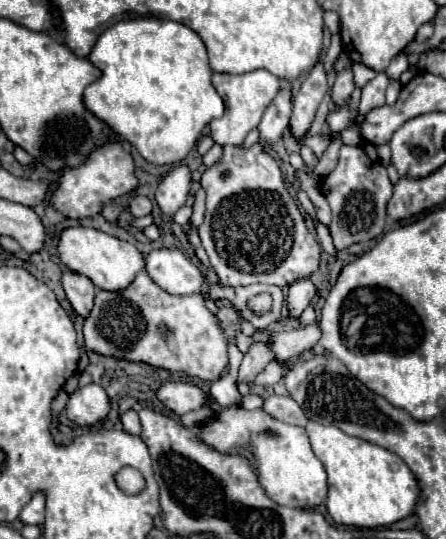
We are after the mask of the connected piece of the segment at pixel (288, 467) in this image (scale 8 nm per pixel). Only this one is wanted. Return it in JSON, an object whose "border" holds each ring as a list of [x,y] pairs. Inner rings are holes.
{"border":[[[232,406],[226,412],[220,412],[210,424],[202,426],[200,438],[220,452],[234,452],[238,448],[252,448],[256,456],[256,476],[266,490],[266,494],[278,502],[280,506],[304,508],[312,510],[326,502],[326,470],[322,462],[314,456],[306,430],[300,426],[292,426],[268,416],[262,408],[254,412],[246,412],[240,406]],[[266,432],[274,432],[278,436],[270,436]]]}

